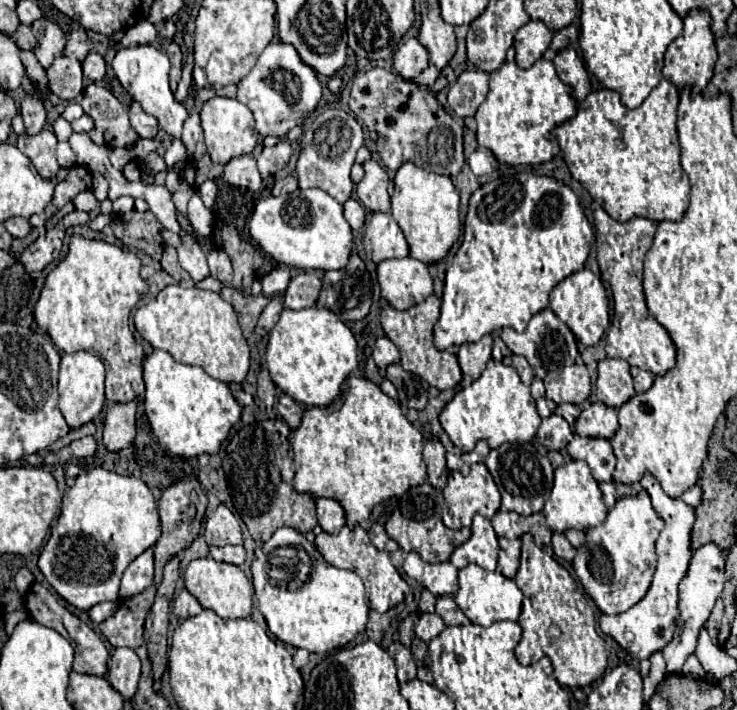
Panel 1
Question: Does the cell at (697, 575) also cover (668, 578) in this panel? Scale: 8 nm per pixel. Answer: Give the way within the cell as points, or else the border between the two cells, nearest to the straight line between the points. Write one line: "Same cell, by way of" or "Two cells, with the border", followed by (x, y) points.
Two cells, with the border (662, 652), (662, 649), (672, 641), (674, 636), (677, 618), (679, 617), (678, 585), (688, 572), (693, 552)

